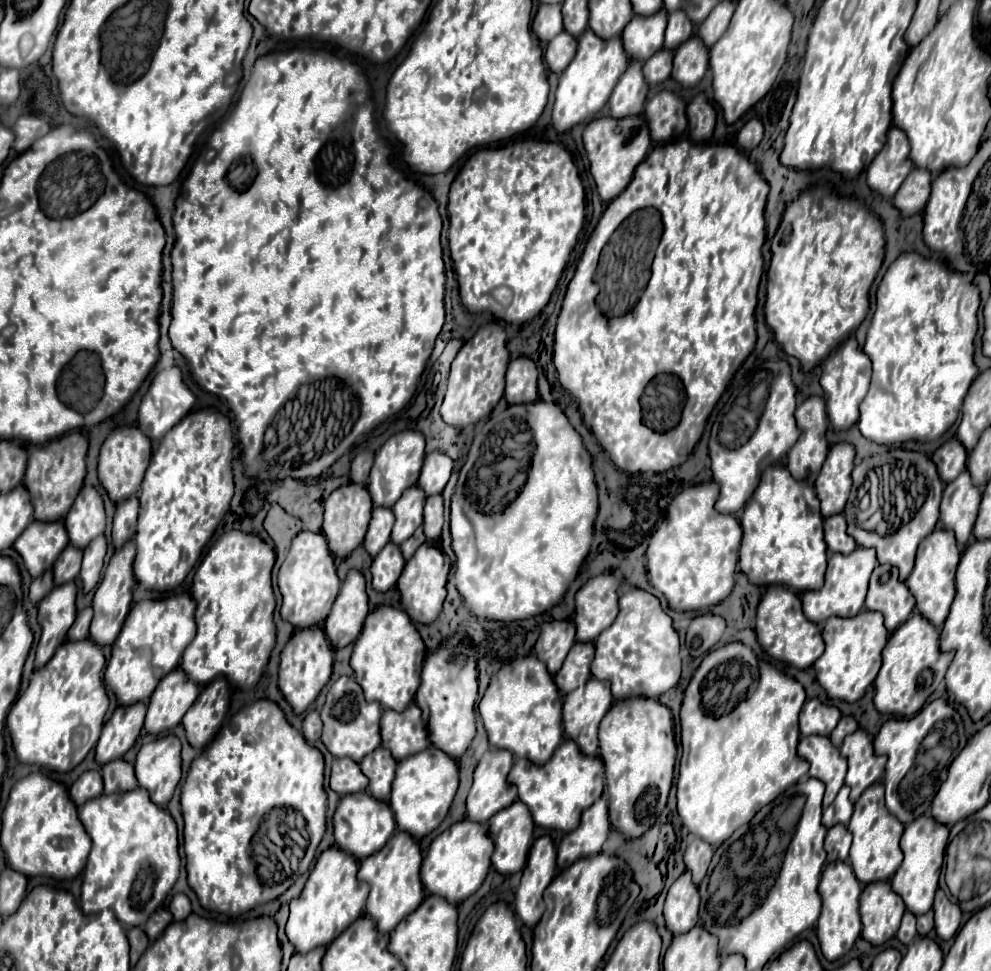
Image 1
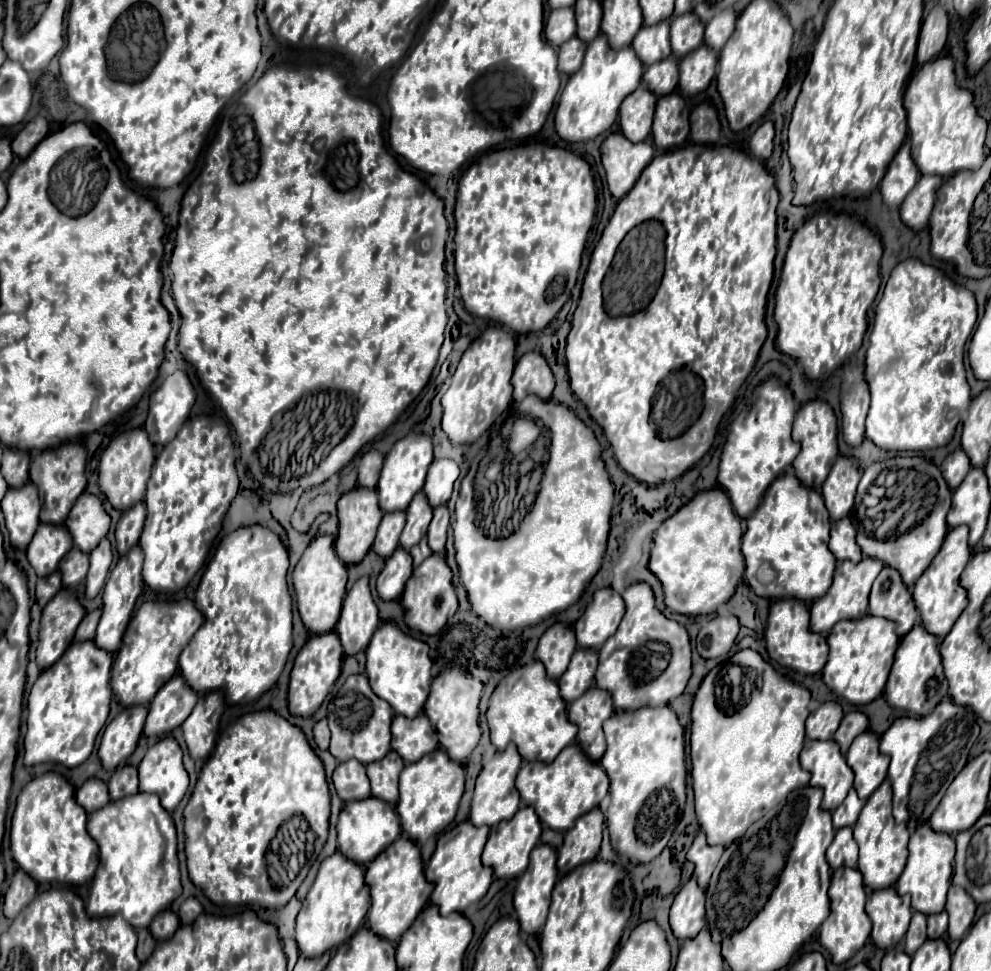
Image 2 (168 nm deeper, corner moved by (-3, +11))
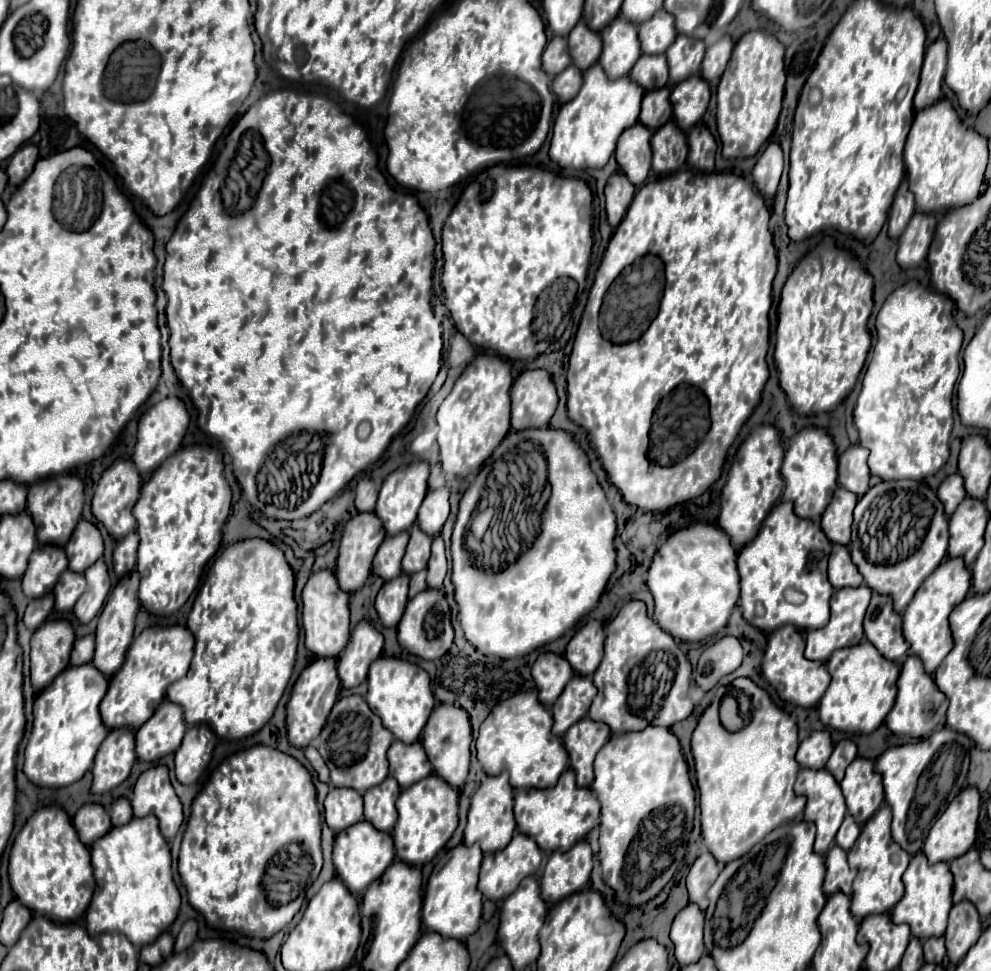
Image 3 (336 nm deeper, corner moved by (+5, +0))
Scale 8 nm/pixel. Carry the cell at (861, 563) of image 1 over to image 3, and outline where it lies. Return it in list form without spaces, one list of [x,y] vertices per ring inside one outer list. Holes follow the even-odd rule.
[[[857,587],[857,589],[843,589],[843,591],[835,591],[835,595],[831,597],[831,621],[827,623],[827,627],[819,629],[819,631],[807,631],[805,641],[807,641],[807,649],[805,649],[805,657],[811,661],[827,661],[831,657],[833,651],[843,649],[843,647],[855,647],[863,641],[863,617],[867,611],[867,605],[871,601],[873,591],[869,587]]]

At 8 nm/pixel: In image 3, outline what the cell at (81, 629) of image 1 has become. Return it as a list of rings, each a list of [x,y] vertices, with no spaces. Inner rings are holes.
[[[93,635],[77,639],[75,647],[73,647],[73,653],[71,653],[71,665],[77,667],[77,665],[91,663],[93,653],[95,653],[95,637]]]

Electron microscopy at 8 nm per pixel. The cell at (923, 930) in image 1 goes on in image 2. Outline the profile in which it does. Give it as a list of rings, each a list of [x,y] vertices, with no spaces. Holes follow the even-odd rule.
[[[937,912],[927,916],[927,936],[929,938],[941,938],[947,930],[947,912]]]

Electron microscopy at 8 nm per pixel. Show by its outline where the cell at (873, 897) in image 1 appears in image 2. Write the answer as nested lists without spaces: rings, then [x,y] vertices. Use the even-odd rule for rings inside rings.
[[[875,890],[865,904],[865,912],[873,922],[871,940],[881,948],[895,946],[907,932],[911,920],[911,898],[897,894],[897,890]]]

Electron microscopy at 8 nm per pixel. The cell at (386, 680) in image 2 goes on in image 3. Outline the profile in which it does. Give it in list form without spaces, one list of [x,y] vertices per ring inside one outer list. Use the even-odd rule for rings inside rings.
[[[381,657],[371,665],[367,687],[369,687],[367,703],[371,711],[375,711],[375,715],[383,721],[383,727],[389,729],[395,735],[395,739],[407,745],[419,741],[421,731],[427,725],[427,719],[435,707],[429,675],[409,661]]]

